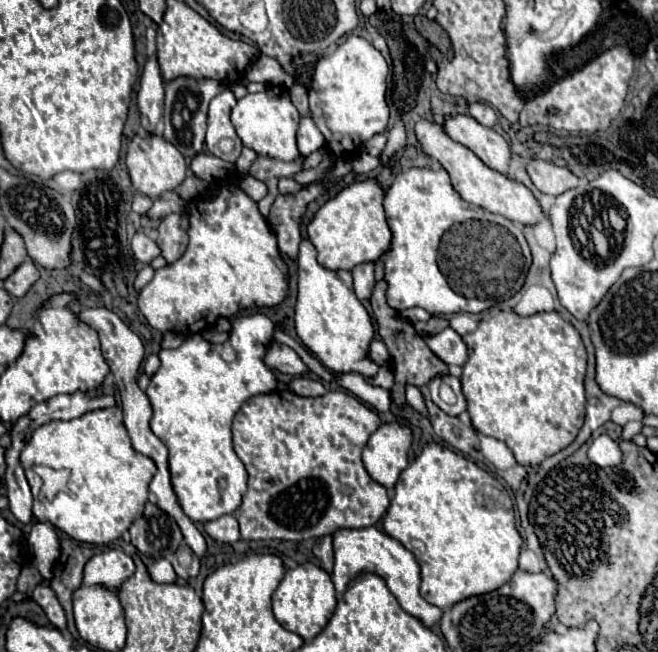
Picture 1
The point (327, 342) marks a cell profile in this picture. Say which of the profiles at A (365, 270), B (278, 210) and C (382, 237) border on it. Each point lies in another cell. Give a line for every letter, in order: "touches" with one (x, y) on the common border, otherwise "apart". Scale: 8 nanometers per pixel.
A: touches (353, 287)
B: touches (298, 248)
C: touches (320, 263)

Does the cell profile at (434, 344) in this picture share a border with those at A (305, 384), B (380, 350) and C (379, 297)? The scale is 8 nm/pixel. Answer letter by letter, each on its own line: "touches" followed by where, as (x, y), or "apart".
A: apart
B: apart
C: touches (433, 352)

